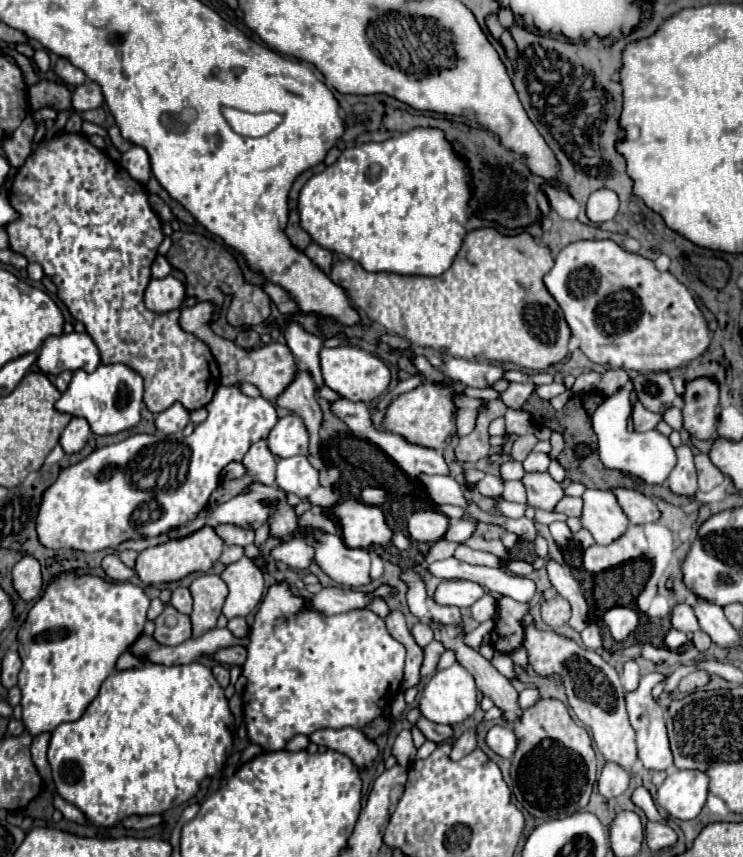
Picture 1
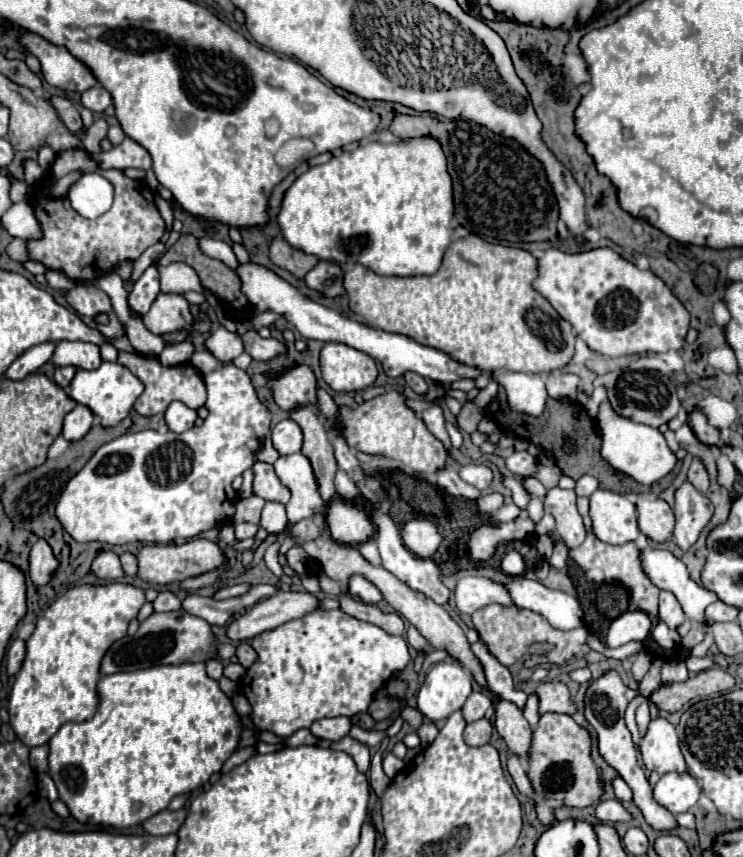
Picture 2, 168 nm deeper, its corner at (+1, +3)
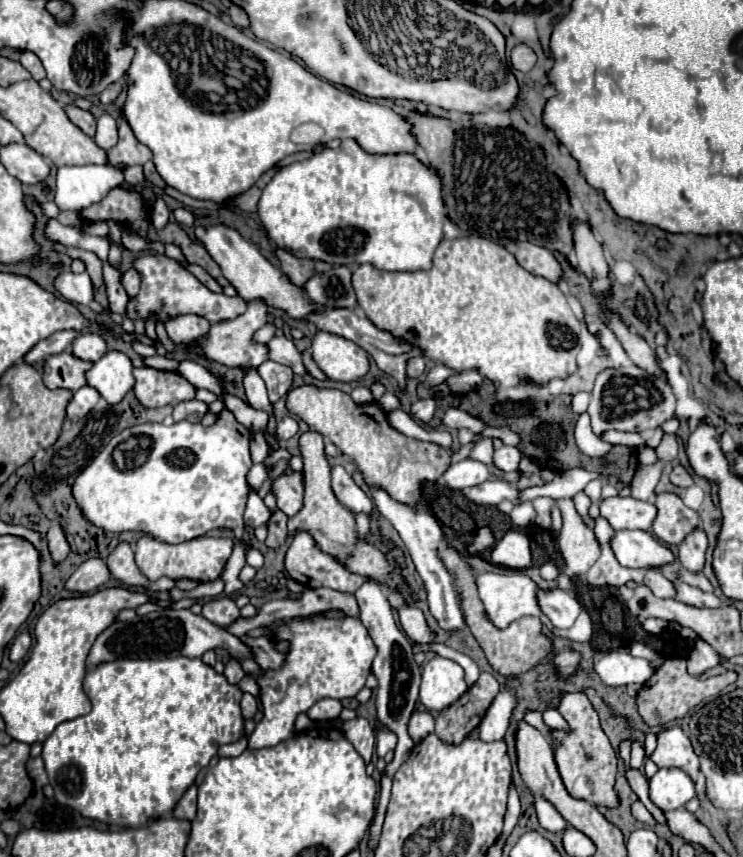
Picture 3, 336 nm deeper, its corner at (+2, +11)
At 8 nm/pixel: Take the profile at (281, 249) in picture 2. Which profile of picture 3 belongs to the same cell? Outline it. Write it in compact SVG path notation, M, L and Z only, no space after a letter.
M276 249L276 257L280 259L282 265L282 273L286 273L286 277L298 285L304 287L304 283L308 281L310 273L326 273L326 269L330 269L328 263L324 261L312 261L312 259L298 259L292 253L284 251L284 249Z

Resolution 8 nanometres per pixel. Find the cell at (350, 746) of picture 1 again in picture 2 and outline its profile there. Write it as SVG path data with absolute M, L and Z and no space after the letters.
M333 717L333 719L321 719L311 725L311 733L319 739L327 741L339 741L343 739L351 729L351 719L347 717Z

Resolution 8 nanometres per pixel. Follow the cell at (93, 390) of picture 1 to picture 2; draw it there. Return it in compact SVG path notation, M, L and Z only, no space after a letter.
M101 363L101 367L93 371L77 369L69 387L69 397L81 405L87 405L93 411L93 415L101 419L103 427L113 427L121 423L129 415L133 403L141 393L143 393L143 383L127 367L119 363Z

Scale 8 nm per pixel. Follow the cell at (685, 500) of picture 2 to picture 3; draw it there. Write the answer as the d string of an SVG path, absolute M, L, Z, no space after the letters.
M696 529L694 533L690 533L690 535L682 541L682 545L678 547L678 549L680 549L678 557L680 557L682 565L684 565L690 573L702 573L706 547L708 547L706 535L704 535L704 531L700 531L700 529Z

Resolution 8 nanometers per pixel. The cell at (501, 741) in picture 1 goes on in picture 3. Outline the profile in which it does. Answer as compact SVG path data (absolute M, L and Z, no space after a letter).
M534 797L534 805L536 805L536 813L538 813L538 821L544 829L554 831L554 833L562 833L566 831L570 825L566 823L566 819L554 809L552 803L548 803L542 797Z

